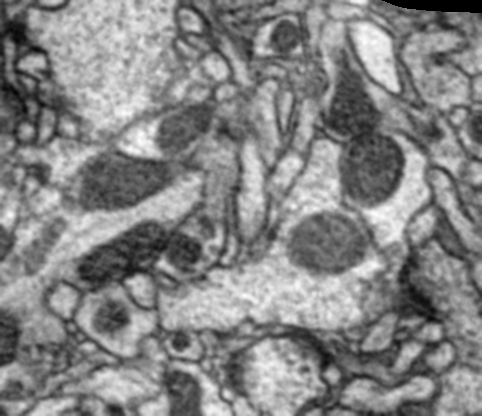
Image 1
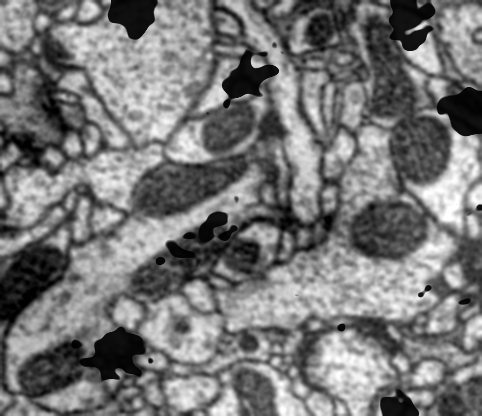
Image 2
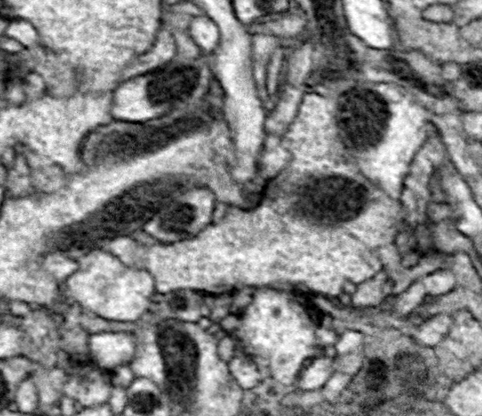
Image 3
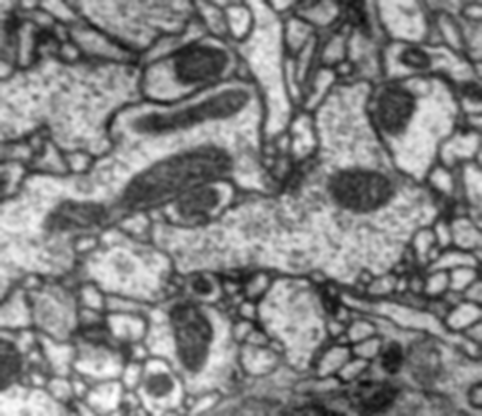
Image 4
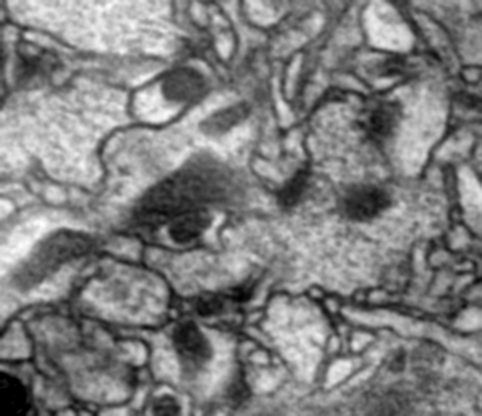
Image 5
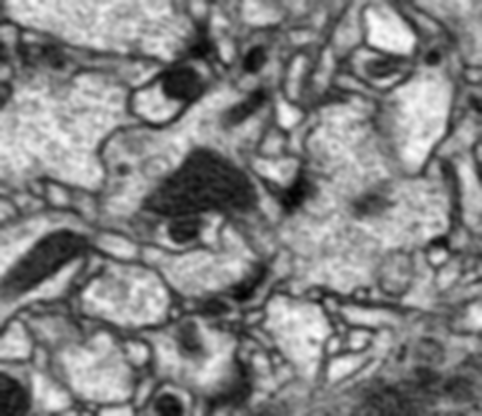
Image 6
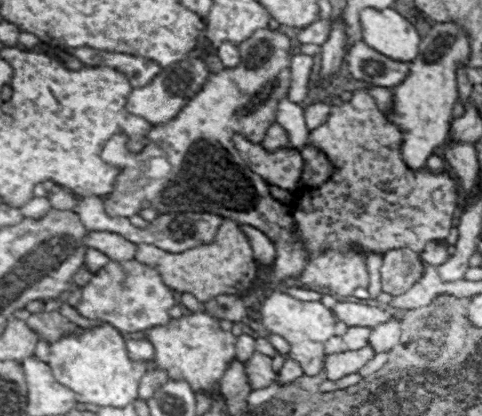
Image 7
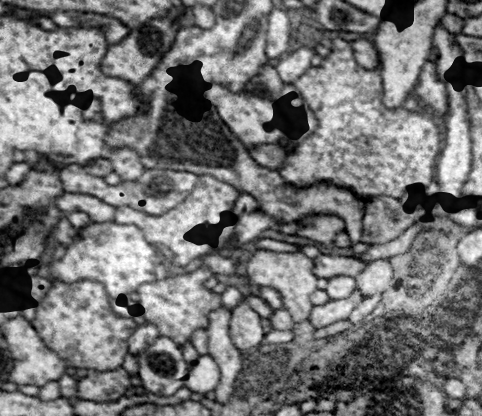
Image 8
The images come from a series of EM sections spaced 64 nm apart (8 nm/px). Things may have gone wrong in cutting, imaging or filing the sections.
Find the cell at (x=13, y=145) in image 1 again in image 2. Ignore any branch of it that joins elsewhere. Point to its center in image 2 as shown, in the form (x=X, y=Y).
(x=53, y=158)

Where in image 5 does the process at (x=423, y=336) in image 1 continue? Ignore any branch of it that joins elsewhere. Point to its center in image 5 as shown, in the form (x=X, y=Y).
(x=462, y=281)

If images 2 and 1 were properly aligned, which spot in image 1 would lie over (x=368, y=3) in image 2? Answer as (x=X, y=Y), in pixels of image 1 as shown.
(x=336, y=16)

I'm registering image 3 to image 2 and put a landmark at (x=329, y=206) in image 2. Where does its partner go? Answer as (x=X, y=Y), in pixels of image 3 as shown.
(x=266, y=173)

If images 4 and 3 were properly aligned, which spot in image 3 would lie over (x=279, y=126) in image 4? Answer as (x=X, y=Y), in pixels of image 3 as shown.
(x=254, y=139)

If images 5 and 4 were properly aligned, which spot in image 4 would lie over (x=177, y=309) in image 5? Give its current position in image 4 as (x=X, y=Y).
(x=178, y=286)

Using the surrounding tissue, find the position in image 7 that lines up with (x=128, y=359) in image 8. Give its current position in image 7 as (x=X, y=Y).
(x=141, y=398)

